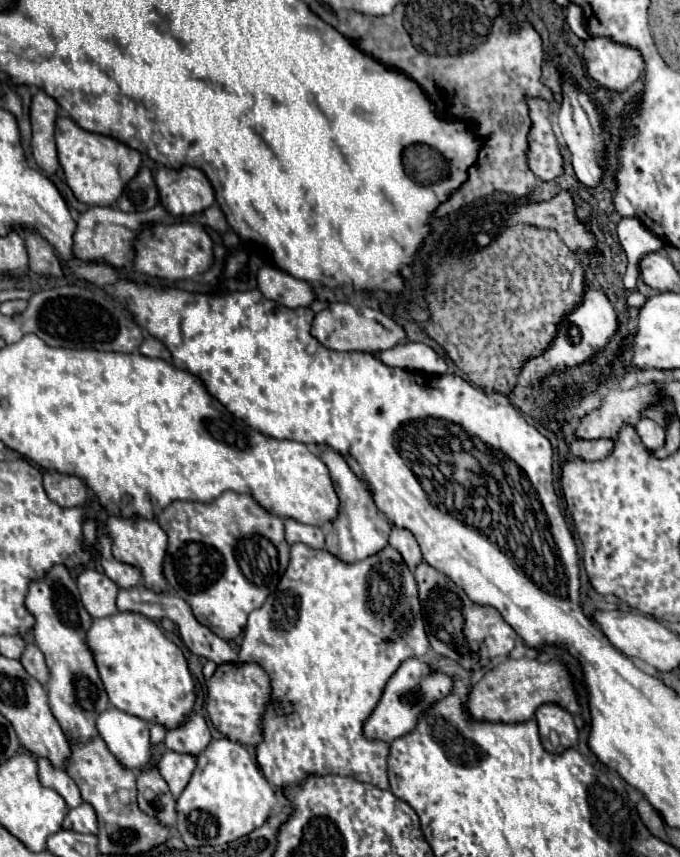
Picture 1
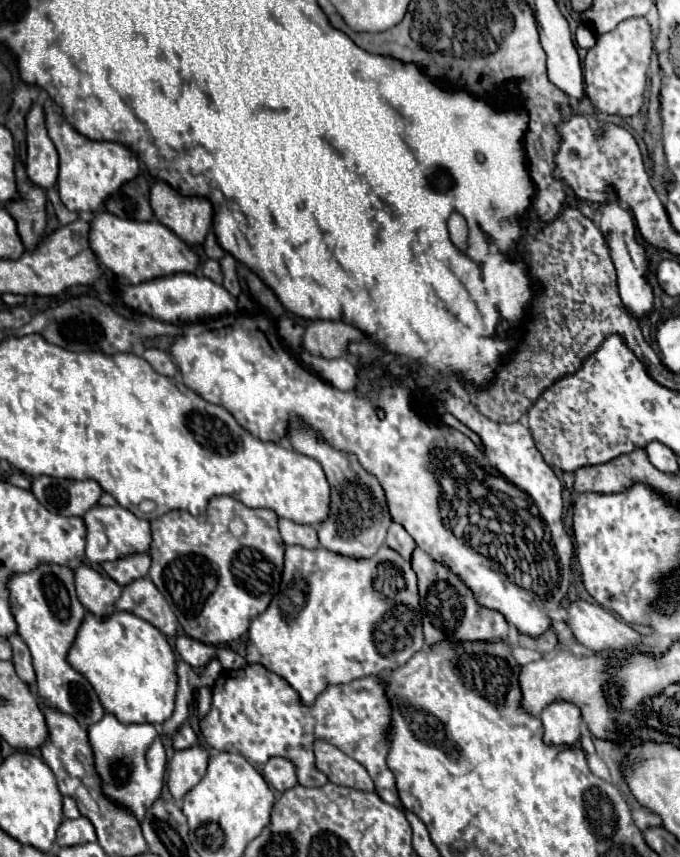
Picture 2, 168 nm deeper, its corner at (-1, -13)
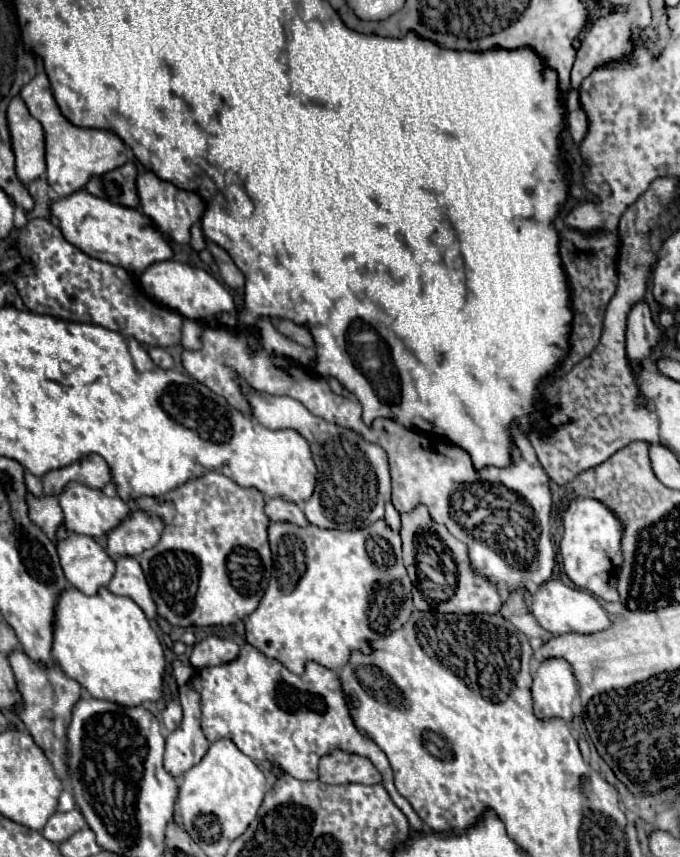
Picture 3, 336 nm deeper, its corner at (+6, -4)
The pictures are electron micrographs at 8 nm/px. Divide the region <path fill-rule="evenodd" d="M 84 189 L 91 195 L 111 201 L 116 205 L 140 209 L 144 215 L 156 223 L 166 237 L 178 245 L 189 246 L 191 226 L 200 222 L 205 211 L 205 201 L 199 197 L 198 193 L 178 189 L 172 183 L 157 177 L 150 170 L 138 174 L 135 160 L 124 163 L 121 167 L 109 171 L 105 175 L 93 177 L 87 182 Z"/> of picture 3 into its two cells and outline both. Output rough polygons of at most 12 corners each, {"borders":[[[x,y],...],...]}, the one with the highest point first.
{"borders":[[[136,161],[93,177],[85,190],[139,209]],[[153,171],[137,176],[140,210],[166,237],[190,244],[205,201]]]}

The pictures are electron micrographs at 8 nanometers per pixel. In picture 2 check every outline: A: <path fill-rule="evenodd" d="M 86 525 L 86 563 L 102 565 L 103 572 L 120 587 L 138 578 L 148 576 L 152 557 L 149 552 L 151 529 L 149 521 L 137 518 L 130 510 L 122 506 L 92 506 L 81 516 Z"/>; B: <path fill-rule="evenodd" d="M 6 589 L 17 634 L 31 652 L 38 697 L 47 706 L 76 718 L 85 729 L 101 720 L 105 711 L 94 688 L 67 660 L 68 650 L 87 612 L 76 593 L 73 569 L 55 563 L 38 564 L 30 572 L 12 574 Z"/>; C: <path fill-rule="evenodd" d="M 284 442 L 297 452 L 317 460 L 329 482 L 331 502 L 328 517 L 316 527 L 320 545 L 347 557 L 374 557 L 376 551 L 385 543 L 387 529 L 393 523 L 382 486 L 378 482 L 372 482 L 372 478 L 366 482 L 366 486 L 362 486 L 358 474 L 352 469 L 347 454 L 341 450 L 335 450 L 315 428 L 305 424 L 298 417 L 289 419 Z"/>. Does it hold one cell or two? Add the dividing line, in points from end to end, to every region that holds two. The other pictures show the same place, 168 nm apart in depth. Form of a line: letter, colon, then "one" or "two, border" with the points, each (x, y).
A: two, border (148, 551), (129, 553), (104, 561), (102, 564)
B: one
C: one

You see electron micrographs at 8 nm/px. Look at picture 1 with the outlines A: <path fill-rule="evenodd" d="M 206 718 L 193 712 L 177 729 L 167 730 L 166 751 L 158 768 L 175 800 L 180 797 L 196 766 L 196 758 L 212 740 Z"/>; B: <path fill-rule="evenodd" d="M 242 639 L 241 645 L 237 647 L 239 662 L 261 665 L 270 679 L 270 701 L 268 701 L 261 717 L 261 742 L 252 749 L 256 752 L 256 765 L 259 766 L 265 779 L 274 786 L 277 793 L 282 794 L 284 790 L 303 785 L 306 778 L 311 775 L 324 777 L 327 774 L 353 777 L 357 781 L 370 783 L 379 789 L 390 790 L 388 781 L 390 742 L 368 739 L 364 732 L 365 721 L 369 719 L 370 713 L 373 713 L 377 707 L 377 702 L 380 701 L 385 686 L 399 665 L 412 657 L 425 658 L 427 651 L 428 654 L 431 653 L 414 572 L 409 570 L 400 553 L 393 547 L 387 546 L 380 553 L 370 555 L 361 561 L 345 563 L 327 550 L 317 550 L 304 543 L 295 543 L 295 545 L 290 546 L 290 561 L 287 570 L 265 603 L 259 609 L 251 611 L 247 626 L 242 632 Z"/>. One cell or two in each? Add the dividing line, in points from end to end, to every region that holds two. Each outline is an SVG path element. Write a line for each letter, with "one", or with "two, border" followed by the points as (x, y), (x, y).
A: two, border (166, 750), (171, 749), (176, 752), (188, 753), (195, 758)
B: one

